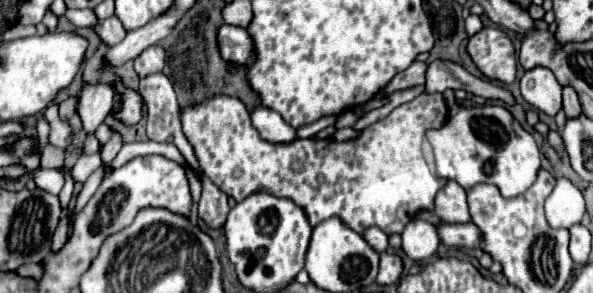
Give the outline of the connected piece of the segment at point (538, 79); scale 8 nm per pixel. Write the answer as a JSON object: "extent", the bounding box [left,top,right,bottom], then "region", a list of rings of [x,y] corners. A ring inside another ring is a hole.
{"extent":[520,69,562,117],"region":[[[548,69],[526,71],[520,79],[520,91],[532,107],[550,117],[562,109],[562,85]]]}

